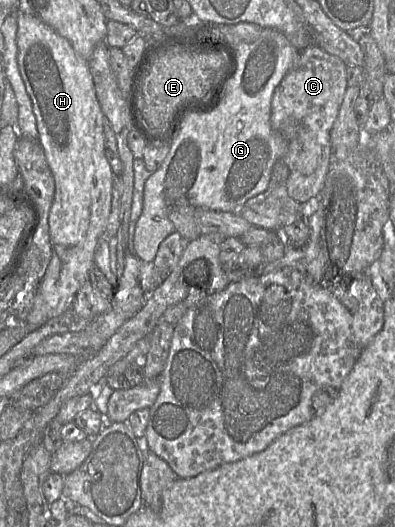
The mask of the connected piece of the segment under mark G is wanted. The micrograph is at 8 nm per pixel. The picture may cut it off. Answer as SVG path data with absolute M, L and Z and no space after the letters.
M273 28L265 29L254 42L237 46L236 73L228 82L218 107L208 113L189 113L183 119L180 132L166 159L145 183L143 209L134 233L134 248L140 259L153 262L161 242L176 231L169 219L174 208L194 206L234 212L244 206L248 199L268 188L272 169L288 148L286 139L271 125L271 101L277 86L295 65L298 54L299 50L289 42L285 34Z

